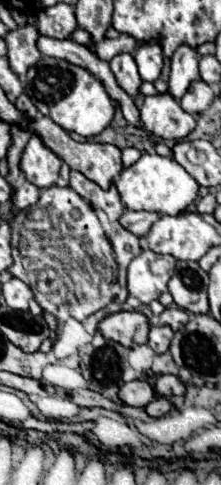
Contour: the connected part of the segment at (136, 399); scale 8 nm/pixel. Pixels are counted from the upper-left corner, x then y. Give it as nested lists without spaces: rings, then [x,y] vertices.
[[[128,381],[120,387],[120,399],[132,407],[146,407],[154,399],[154,389],[146,381]]]

